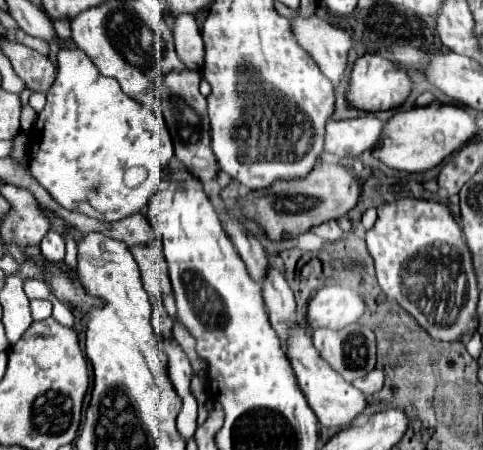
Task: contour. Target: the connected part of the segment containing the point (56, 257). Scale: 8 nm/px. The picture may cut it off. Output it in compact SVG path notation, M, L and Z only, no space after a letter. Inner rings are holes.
M48 232L44 236L44 240L40 242L42 254L50 260L50 262L62 262L64 260L64 240L60 240L60 236L56 236L54 232Z

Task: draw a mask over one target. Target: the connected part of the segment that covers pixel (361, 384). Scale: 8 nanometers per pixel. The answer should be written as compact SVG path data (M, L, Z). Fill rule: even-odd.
M374 368L368 376L364 376L364 378L360 378L360 380L354 380L352 384L354 384L356 388L360 388L366 396L372 396L372 394L376 394L378 390L382 390L382 386L384 386L384 372L378 370L378 368Z

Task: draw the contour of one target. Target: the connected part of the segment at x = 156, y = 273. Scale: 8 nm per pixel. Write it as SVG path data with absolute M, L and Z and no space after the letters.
M154 240L152 248L130 248L130 252L140 268L144 288L160 298L172 296L168 268L166 268L166 260L164 260L160 242Z

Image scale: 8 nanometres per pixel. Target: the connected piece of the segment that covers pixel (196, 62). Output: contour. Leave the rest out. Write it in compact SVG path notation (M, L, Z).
M180 14L174 26L174 42L180 60L188 70L200 70L204 64L204 44L200 36L200 28L192 14Z

